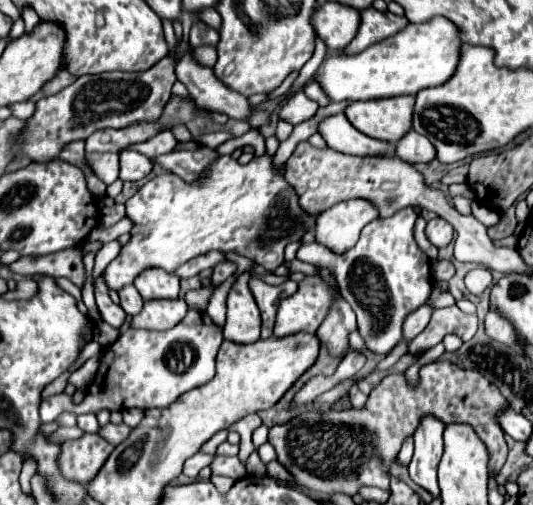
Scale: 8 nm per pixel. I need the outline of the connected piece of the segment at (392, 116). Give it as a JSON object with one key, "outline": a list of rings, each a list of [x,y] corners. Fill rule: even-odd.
{"outline":[[[388,97],[372,101],[356,101],[344,109],[348,121],[364,135],[386,143],[398,143],[410,131],[410,111],[414,97]]]}

